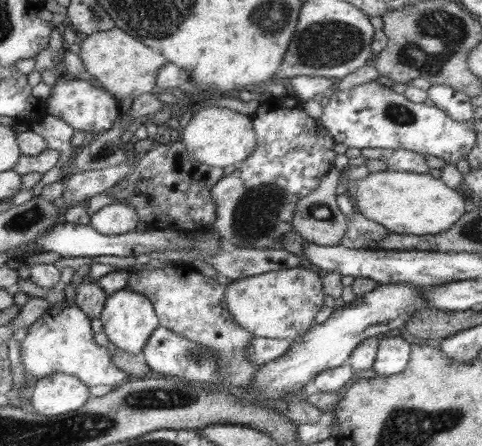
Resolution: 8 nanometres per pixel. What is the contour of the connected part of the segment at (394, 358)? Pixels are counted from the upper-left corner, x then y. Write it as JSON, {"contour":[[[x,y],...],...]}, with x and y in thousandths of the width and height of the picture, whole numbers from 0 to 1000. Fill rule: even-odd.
{"contour":[[[828,749],[795,751],[772,825],[786,843],[830,839],[855,800],[853,769]]]}

